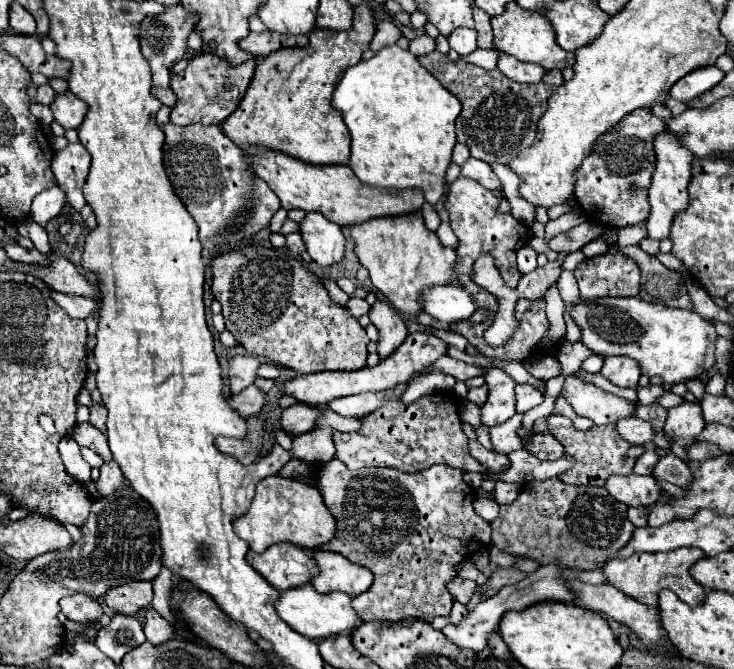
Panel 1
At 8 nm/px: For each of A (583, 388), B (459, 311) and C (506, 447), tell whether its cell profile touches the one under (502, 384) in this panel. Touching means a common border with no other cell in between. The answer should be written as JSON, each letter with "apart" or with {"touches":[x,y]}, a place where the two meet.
{"A":"apart","B":"apart","C":{"touches":[505,422]}}

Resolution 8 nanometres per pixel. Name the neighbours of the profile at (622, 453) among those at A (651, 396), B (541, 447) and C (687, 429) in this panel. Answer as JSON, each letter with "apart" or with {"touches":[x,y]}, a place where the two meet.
{"A":"apart","B":{"touches":[558,441]},"C":"apart"}

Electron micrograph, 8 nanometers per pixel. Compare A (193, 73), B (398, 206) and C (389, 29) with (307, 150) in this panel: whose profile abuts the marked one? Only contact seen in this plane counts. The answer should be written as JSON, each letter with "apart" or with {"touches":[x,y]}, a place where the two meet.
{"A":{"touches":[243,96]},"B":{"touches":[294,157]},"C":{"touches":[373,34]}}

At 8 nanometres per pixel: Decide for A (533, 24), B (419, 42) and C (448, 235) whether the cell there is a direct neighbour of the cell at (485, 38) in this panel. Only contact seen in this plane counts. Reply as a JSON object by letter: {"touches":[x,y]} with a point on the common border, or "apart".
{"A":{"touches":[492,31]},"B":"apart","C":"apart"}

